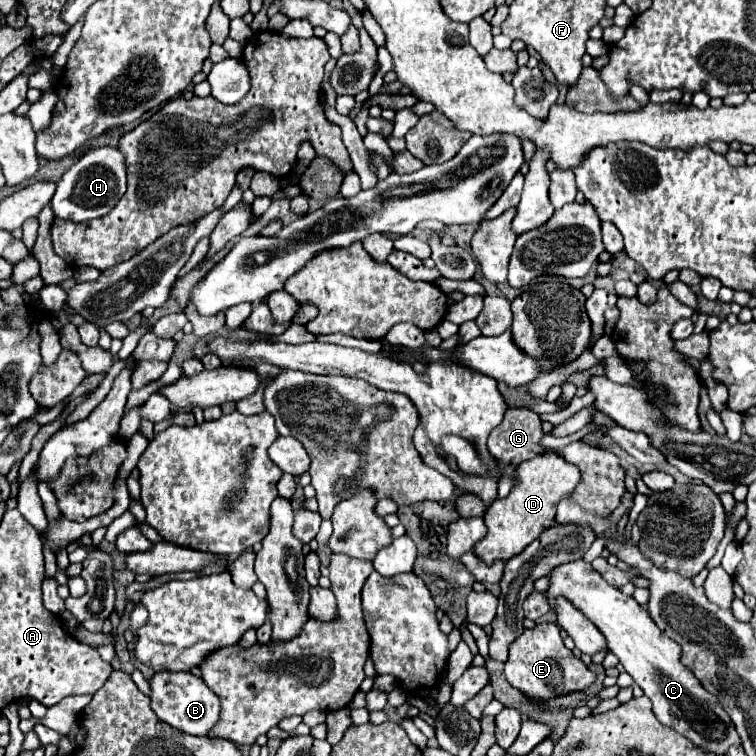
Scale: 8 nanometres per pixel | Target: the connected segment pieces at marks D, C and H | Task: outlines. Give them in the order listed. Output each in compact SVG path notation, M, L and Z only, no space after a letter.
M544 454L540 458L532 458L516 468L520 484L512 488L512 492L502 498L494 500L484 514L484 524L488 534L474 544L474 554L482 558L488 566L496 560L510 560L512 556L520 554L530 542L534 542L544 530L554 526L556 514L556 500L566 496L576 488L580 482L580 472L574 464L560 460L556 454Z
M584 560L568 562L552 570L550 588L546 592L550 606L556 602L556 596L568 598L590 622L598 626L608 642L608 650L618 656L624 670L650 698L652 710L662 724L674 728L696 746L716 754L724 754L730 746L740 744L740 736L730 716L720 708L716 696L708 694L692 672L684 668L680 660L680 646L660 632L648 612L632 596L624 596L618 588L610 586Z
M100 146L88 150L64 176L56 182L56 192L52 196L54 216L72 220L72 222L88 222L104 216L110 208L126 192L126 160L118 148Z

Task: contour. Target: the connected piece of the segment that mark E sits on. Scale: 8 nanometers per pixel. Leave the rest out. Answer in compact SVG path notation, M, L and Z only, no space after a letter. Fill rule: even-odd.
M536 624L532 630L526 630L520 638L516 638L504 664L504 674L506 680L514 684L514 688L518 688L526 698L536 702L546 702L572 692L582 692L596 680L596 674L590 672L586 664L564 646L560 628L556 624Z

